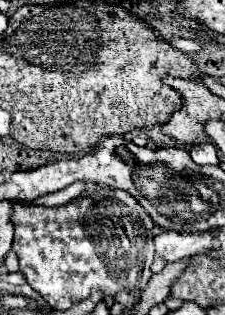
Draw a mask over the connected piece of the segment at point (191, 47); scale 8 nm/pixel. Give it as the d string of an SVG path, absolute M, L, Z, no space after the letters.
M181 37L173 39L173 41L171 41L171 45L175 45L175 47L177 47L177 49L181 49L181 51L187 51L189 55L191 55L191 53L199 53L199 51L201 51L201 45L199 45L197 41L181 39Z

